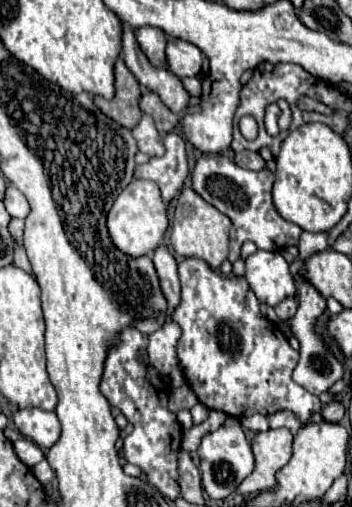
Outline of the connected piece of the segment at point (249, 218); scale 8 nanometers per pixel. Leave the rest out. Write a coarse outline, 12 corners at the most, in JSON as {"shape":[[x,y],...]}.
{"shape":[[203,155],[193,189],[231,227],[229,261],[241,245],[279,251],[299,243],[271,199],[275,175]]}

